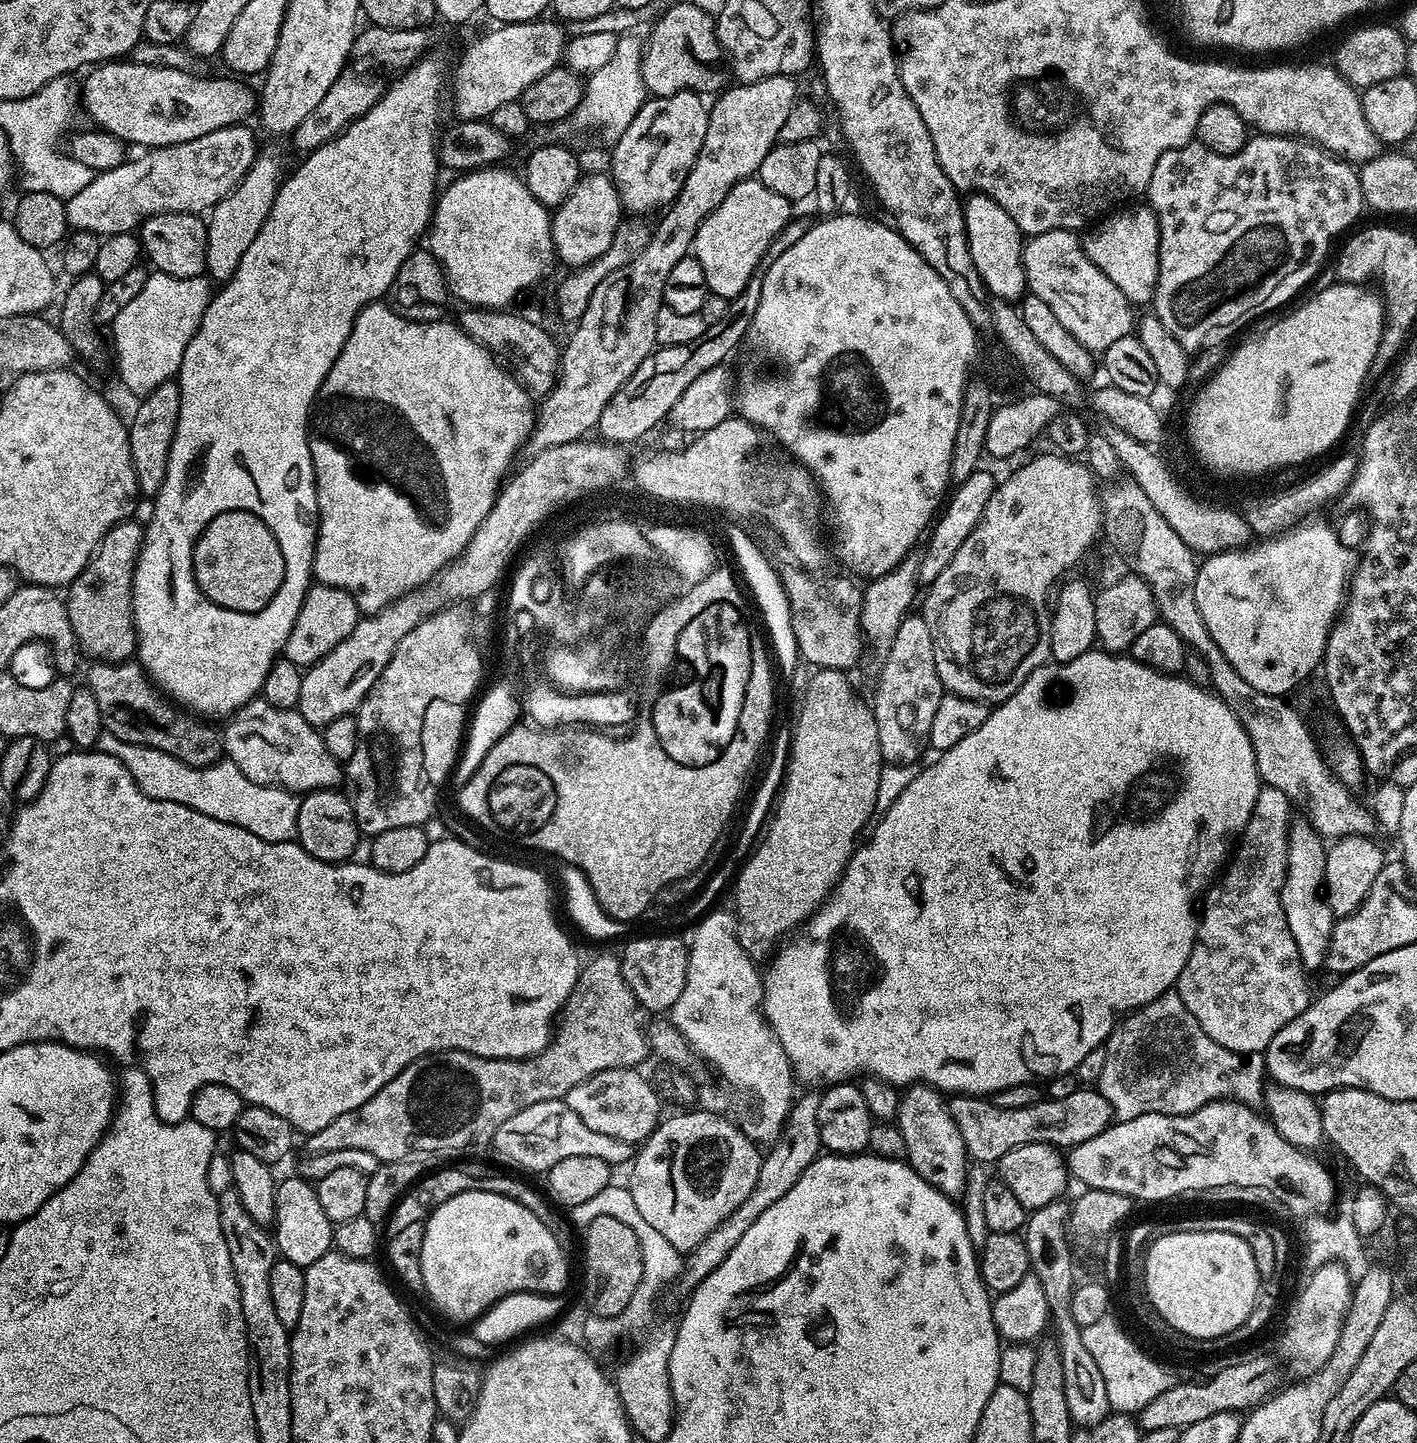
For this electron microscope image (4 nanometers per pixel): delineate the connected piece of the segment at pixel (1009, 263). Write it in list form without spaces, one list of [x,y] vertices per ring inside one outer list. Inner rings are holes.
[[[984,192],[969,195],[963,201],[964,229],[979,283],[989,288],[995,299],[1016,302],[1025,295],[1028,279],[1024,273],[1024,245],[1026,237],[1020,227]]]

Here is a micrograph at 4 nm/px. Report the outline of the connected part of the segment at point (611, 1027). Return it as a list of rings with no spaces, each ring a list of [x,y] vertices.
[[[604,952],[601,956],[594,957],[589,964],[587,961],[581,967],[580,976],[576,979],[574,990],[558,1013],[558,1023],[555,1025],[554,1035],[537,1056],[528,1056],[524,1060],[499,1060],[498,1058],[482,1058],[469,1052],[429,1052],[427,1056],[410,1062],[410,1066],[406,1066],[397,1076],[390,1078],[390,1082],[386,1082],[386,1086],[382,1086],[382,1090],[378,1090],[378,1094],[374,1094],[374,1098],[370,1098],[370,1102],[362,1102],[362,1106],[358,1106],[358,1110],[349,1110],[346,1114],[338,1114],[338,1118],[334,1118],[334,1122],[330,1122],[330,1126],[322,1126],[322,1130],[311,1133],[307,1137],[307,1151],[313,1153],[329,1152],[330,1150],[367,1150],[369,1154],[374,1154],[374,1158],[385,1162],[402,1160],[412,1153],[435,1152],[437,1157],[444,1158],[444,1156],[454,1155],[455,1152],[464,1152],[467,1148],[489,1147],[492,1144],[492,1135],[496,1133],[498,1126],[502,1126],[502,1122],[506,1122],[506,1118],[514,1118],[514,1114],[518,1114],[518,1110],[526,1110],[526,1106],[534,1106],[534,1102],[564,1100],[568,1092],[574,1090],[574,1086],[578,1086],[578,1082],[586,1082],[586,1078],[590,1078],[602,1070],[636,1068],[640,1066],[640,1063],[647,1056],[650,1056],[650,1045],[646,1035],[646,1028],[645,1025],[640,1025],[640,1015],[642,1015],[642,1012],[637,1005],[636,995],[630,990],[630,986],[626,986],[626,978],[622,974],[619,955],[613,954],[611,956],[610,953]]]

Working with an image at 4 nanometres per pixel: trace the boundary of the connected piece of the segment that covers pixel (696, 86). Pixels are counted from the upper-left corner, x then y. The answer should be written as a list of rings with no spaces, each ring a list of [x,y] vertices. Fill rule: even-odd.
[[[676,4],[666,9],[662,16],[663,12],[651,25],[652,33],[648,40],[646,36],[640,54],[640,81],[644,83],[645,89],[652,96],[669,96],[685,90],[701,94],[719,93],[726,84],[726,68],[722,63],[721,46],[716,41],[713,13],[708,13],[696,4]]]

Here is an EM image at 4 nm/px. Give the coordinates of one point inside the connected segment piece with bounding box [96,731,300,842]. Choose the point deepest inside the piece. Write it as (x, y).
(221, 791)

